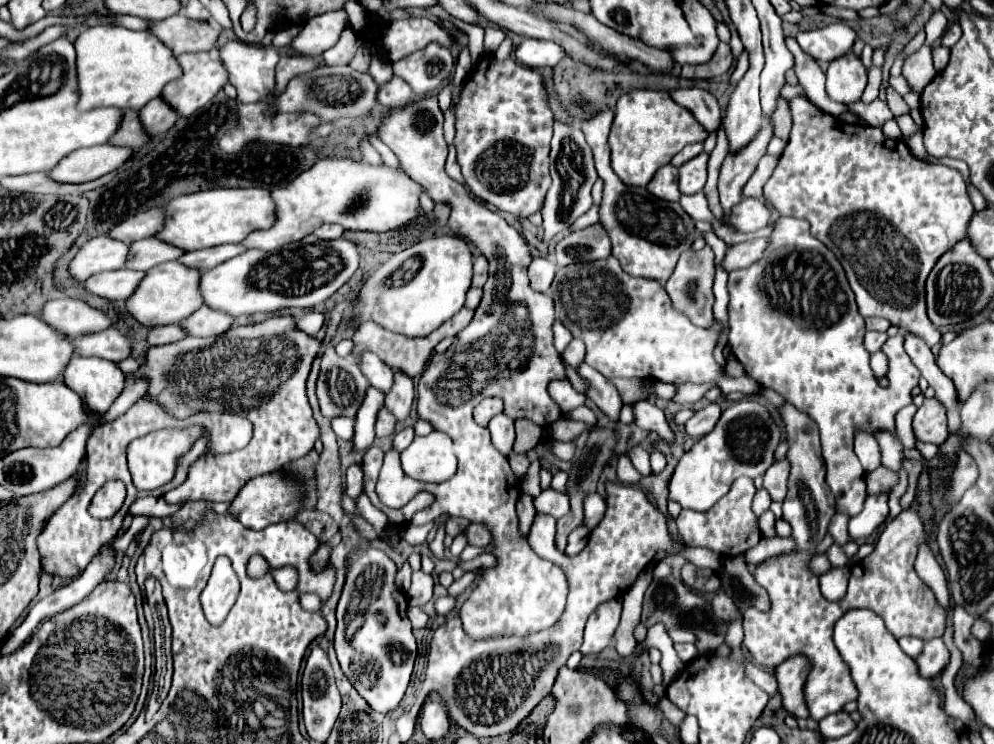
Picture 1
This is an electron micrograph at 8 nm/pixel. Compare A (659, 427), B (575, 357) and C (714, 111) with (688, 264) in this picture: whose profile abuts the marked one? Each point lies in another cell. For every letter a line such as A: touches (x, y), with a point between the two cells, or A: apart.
A: apart
B: apart
C: apart

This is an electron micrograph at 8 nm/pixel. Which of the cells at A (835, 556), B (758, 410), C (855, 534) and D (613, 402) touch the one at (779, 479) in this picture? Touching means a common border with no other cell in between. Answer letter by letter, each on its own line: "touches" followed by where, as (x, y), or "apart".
A: apart
B: touches (768, 468)
C: apart
D: apart

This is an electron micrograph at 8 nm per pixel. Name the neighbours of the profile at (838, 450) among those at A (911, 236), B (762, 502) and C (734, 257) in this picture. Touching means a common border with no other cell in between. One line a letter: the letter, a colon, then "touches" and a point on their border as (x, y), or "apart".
A: touches (834, 255)
B: apart
C: touches (755, 261)

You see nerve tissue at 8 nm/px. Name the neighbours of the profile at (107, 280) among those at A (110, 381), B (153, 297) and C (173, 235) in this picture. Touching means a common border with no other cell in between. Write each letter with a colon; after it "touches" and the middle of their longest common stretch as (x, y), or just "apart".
A: apart
B: touches (135, 287)
C: apart

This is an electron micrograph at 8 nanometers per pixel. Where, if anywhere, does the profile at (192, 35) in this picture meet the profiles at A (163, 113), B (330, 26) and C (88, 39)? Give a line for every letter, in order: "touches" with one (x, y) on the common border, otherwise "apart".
A: apart
B: apart
C: touches (161, 42)

